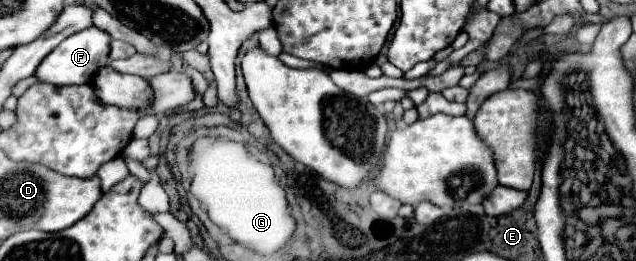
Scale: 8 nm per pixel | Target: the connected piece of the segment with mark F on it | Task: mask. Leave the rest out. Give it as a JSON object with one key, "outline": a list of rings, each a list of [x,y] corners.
{"outline":[[[89,27],[85,31],[79,31],[75,35],[71,35],[69,39],[65,39],[59,47],[55,47],[39,65],[35,77],[43,83],[53,83],[53,85],[81,85],[81,83],[89,83],[93,79],[93,75],[107,65],[107,57],[109,57],[109,43],[111,37],[97,29],[97,27]]]}

